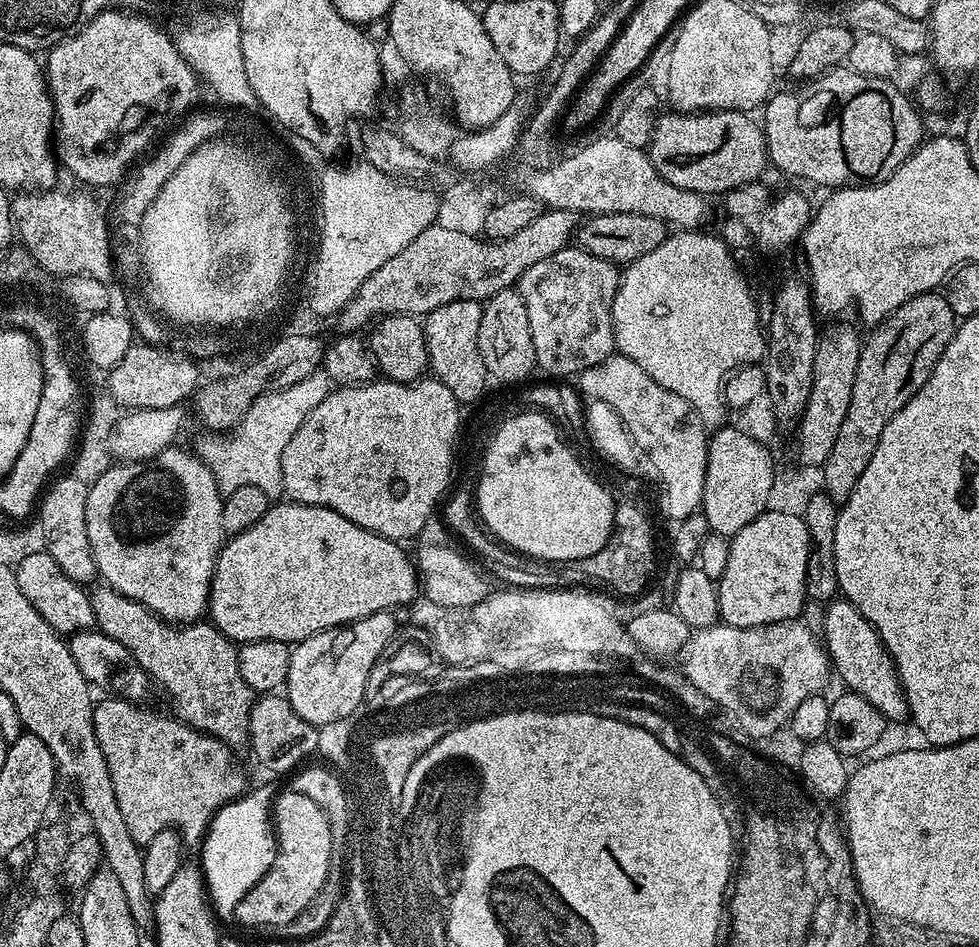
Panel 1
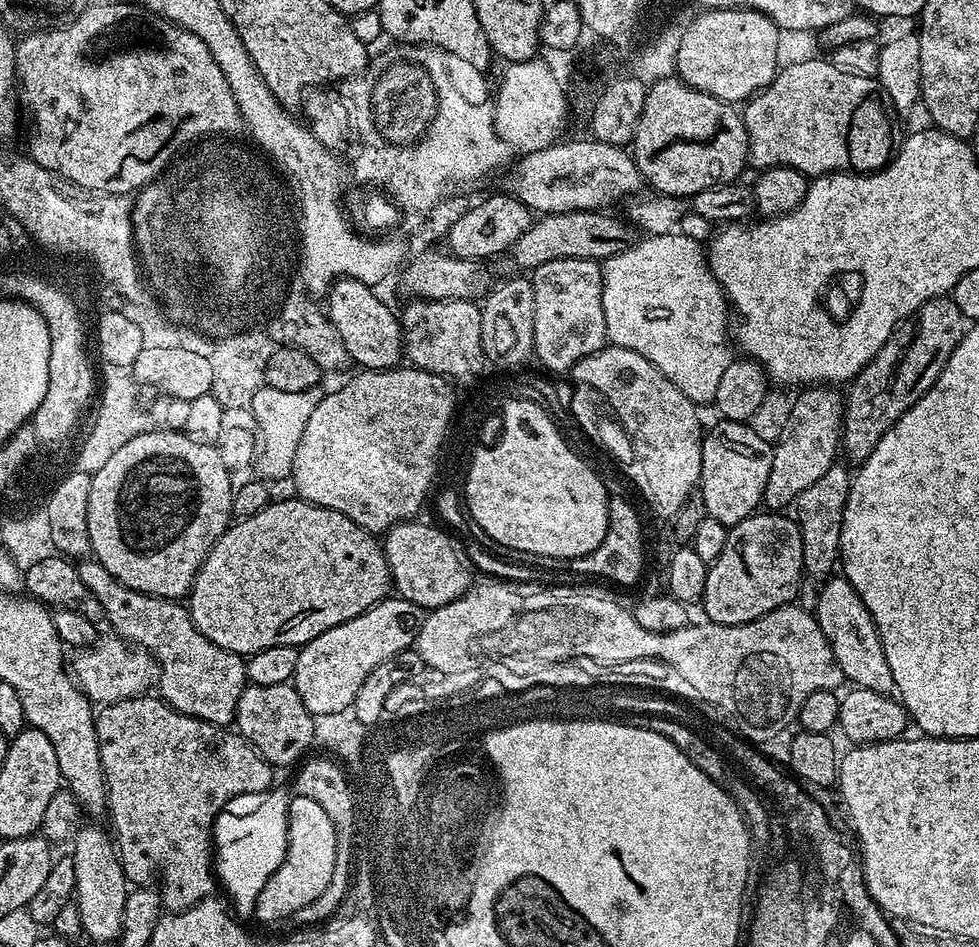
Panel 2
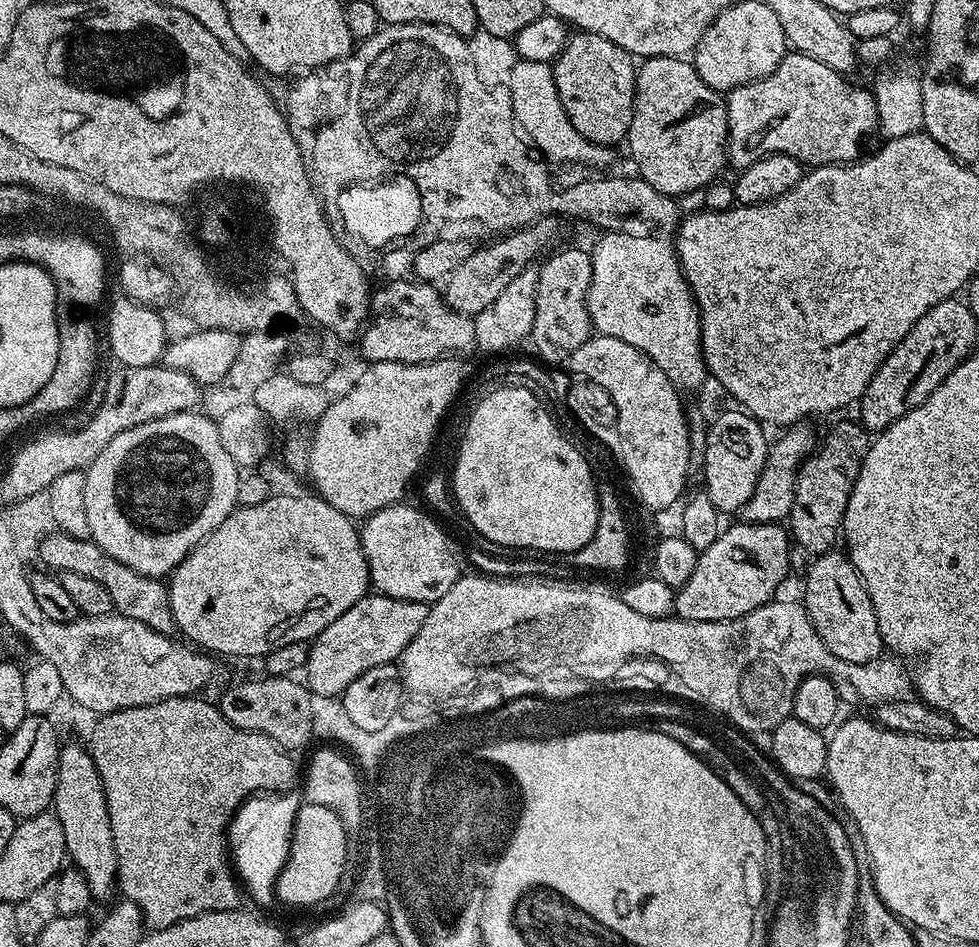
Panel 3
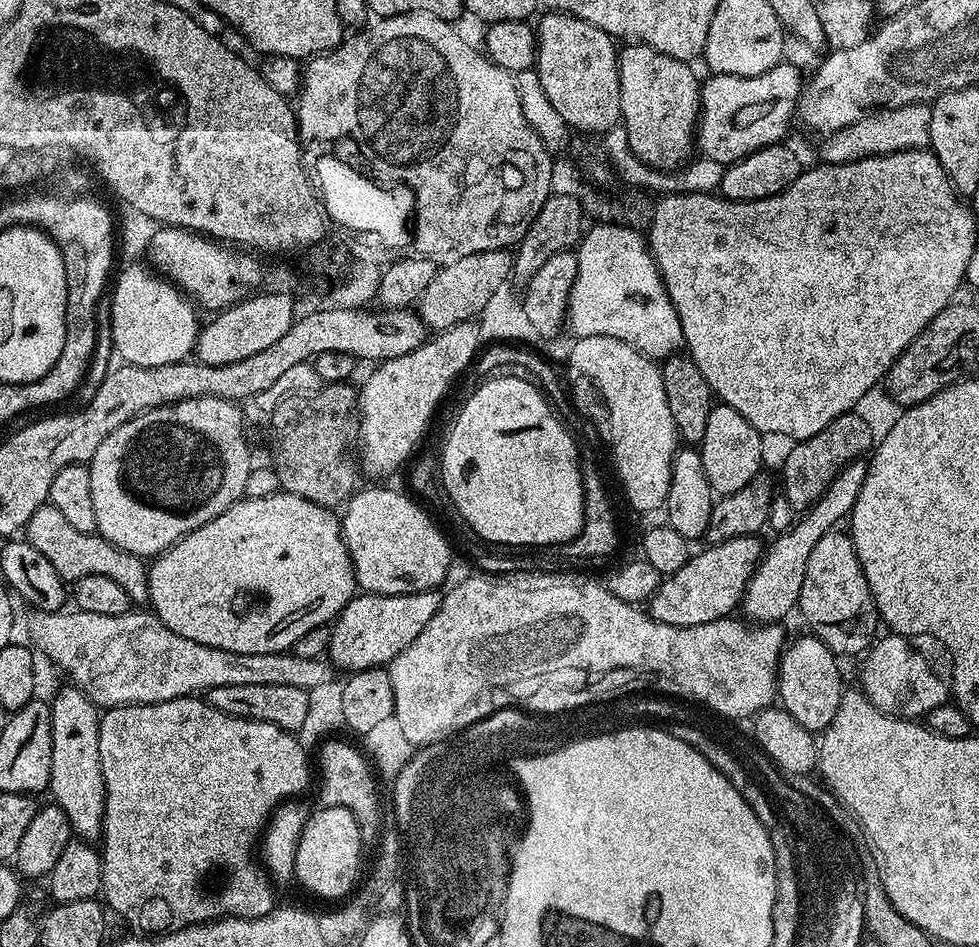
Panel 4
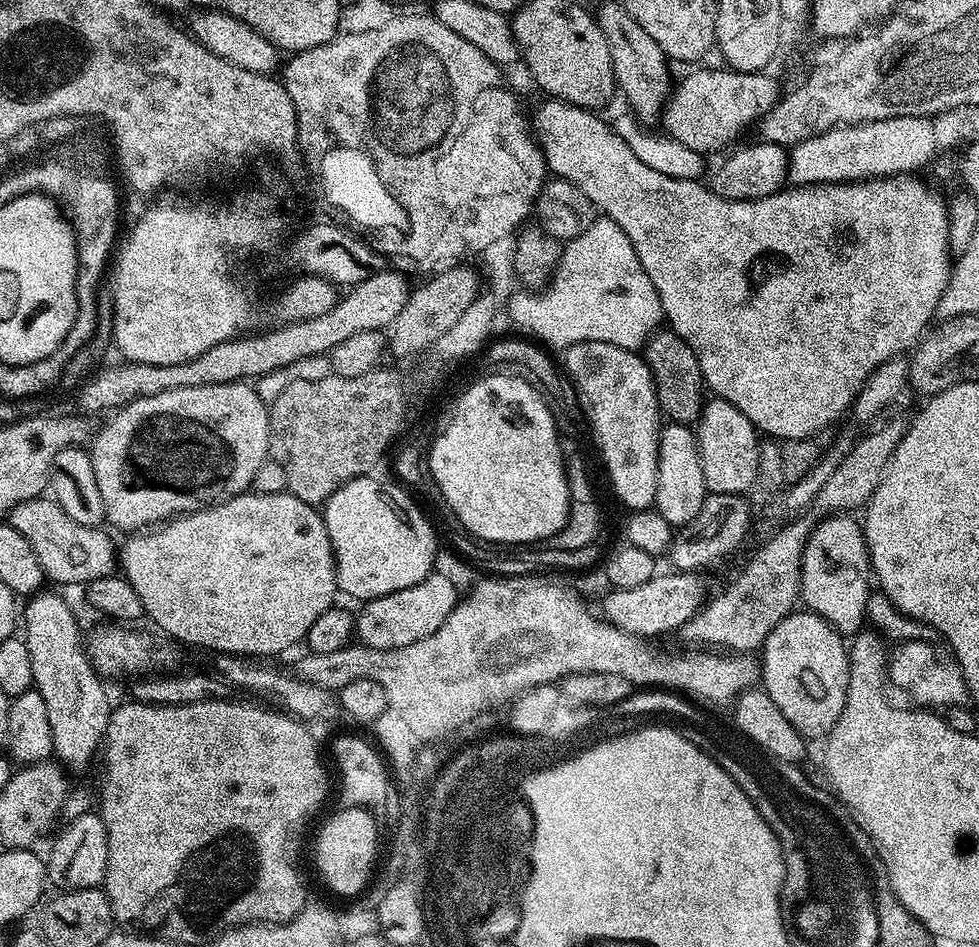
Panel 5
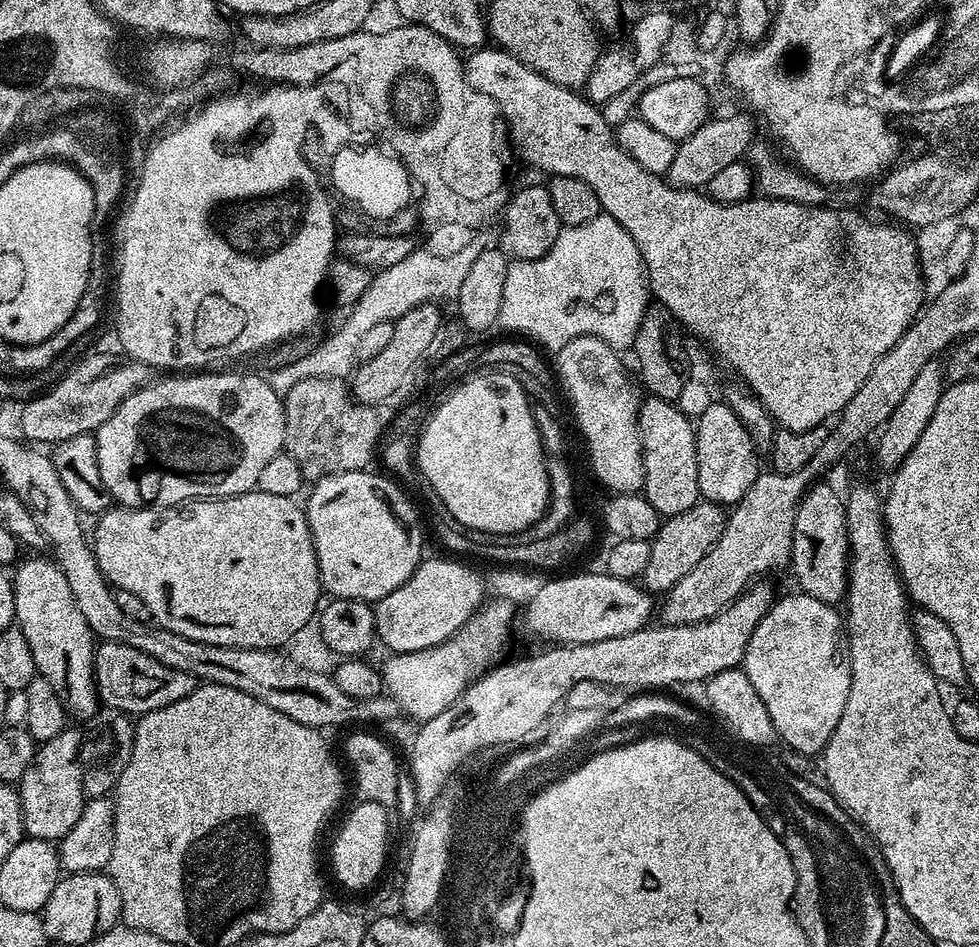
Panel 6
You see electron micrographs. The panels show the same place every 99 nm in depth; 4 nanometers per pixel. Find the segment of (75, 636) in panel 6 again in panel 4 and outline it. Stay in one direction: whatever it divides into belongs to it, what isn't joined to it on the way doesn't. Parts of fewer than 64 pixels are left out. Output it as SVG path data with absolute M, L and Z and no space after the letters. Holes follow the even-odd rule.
M67 686L56 696L56 701L51 701L50 707L52 710L52 753L50 754L50 778L48 779L50 785L50 793L54 799L55 807L61 808L62 811L68 816L68 821L72 827L73 833L79 839L85 842L96 842L101 839L104 830L104 803L106 802L106 786L102 778L102 762L98 758L98 730L100 729L100 718L102 715L101 709L85 694L82 689L75 686Z

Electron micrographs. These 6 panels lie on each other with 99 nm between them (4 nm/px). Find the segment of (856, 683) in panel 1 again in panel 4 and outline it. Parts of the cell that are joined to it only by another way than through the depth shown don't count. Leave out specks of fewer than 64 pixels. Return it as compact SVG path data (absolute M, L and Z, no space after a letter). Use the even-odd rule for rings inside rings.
M833 530L827 532L822 538L818 538L818 546L814 546L814 551L810 553L810 562L806 562L806 578L802 578L802 594L798 612L804 615L805 622L812 627L809 628L811 635L817 636L831 652L836 653L837 657L856 655L859 657L867 653L877 635L878 617L876 604L872 601L872 595L866 582L866 574L858 562L852 545L851 535L847 531L840 531Z

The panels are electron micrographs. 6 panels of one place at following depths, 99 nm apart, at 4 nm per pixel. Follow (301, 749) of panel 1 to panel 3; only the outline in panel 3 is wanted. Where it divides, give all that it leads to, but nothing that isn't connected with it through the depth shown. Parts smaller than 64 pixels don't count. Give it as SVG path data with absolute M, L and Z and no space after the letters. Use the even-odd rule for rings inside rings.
M261 675L261 680L244 680L241 684L232 684L218 699L218 707L223 716L234 726L238 726L247 732L266 734L280 748L293 750L292 748L304 748L312 740L312 700L314 696L303 683L300 684L292 676Z

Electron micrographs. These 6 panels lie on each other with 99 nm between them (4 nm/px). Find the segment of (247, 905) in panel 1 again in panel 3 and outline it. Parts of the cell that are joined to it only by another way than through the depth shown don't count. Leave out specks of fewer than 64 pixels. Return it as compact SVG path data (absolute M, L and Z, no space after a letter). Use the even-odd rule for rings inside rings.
M301 803L293 824L288 860L276 878L275 899L280 904L293 904L296 908L303 904L322 903L327 896L335 894L336 887L344 876L348 856L350 849L346 830L342 826L341 813L326 806Z

